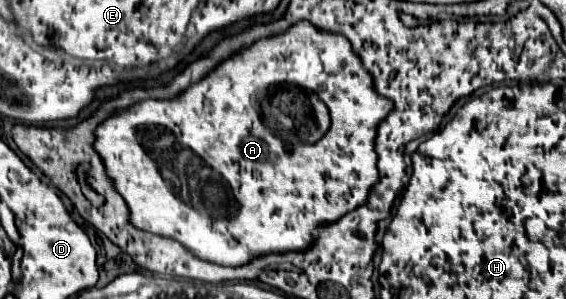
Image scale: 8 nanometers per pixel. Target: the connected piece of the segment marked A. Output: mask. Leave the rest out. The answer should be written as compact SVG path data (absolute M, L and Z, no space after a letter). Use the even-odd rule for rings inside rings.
M299 22L293 28L289 28L285 34L273 36L273 38L267 38L267 40L259 40L251 48L247 48L247 50L239 52L237 56L233 56L231 60L219 64L201 82L189 86L177 100L145 100L145 102L139 102L139 104L135 104L127 110L121 110L119 114L111 116L95 132L95 136L97 136L95 150L103 158L107 174L115 180L117 192L125 198L125 202L131 210L133 226L137 226L139 230L145 230L145 232L155 232L155 234L161 234L161 236L175 238L177 242L181 242L185 248L189 248L191 252L195 252L203 260L217 262L217 264L227 264L227 266L241 266L241 264L247 264L251 258L255 258L259 254L305 250L313 242L313 230L315 230L317 224L335 222L343 214L361 206L367 200L367 194L369 194L371 186L379 178L377 176L377 166L375 166L377 154L373 150L375 130L377 130L377 124L385 118L385 114L391 112L391 108L393 108L391 102L387 102L385 98L375 94L371 76L363 68L357 54L351 52L351 44L349 44L347 38L343 38L339 34L321 32L309 22ZM305 90L315 92L331 112L329 130L319 140L315 140L311 144L305 142L303 112L295 112L295 104L293 104L293 100L303 100L305 98Z

